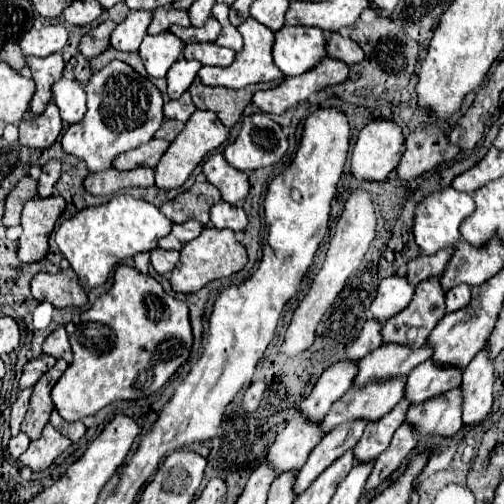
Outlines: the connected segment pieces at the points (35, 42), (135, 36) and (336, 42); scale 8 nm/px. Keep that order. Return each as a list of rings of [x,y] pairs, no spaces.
[[[43,25],[43,27],[33,27],[27,31],[21,39],[21,51],[25,57],[35,55],[35,57],[47,57],[55,51],[61,51],[63,45],[67,43],[67,31],[61,25]]]
[[[131,11],[123,23],[111,33],[111,47],[117,51],[137,51],[141,39],[147,35],[147,27],[153,21],[151,11]]]
[[[331,33],[329,41],[327,41],[327,53],[329,53],[329,57],[339,59],[347,65],[357,65],[365,59],[363,49],[353,39],[343,37],[341,33]]]

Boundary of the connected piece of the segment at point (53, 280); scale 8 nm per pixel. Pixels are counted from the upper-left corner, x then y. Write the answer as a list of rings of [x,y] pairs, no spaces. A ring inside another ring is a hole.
[[[73,269],[59,271],[57,275],[35,275],[31,281],[31,293],[37,301],[49,301],[57,309],[83,307],[87,303],[87,293],[79,285]]]

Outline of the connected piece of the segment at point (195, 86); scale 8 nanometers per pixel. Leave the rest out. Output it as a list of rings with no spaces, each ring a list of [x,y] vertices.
[[[197,77],[191,83],[189,93],[191,93],[197,109],[213,111],[225,127],[233,127],[239,121],[239,117],[243,115],[245,107],[251,103],[255,91],[271,89],[271,87],[277,87],[277,85],[279,85],[279,81],[271,81],[271,83],[259,83],[259,85],[251,85],[251,87],[245,87],[245,89],[233,91],[233,89],[227,89],[227,87],[207,87]]]

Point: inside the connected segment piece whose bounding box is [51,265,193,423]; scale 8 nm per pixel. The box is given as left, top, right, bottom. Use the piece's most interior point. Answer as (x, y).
(130, 342)

